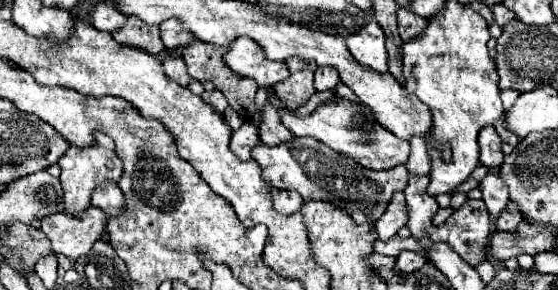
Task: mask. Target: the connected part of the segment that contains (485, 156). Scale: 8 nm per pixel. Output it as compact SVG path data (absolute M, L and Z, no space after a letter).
M483 127L479 133L479 163L485 167L499 167L503 163L501 137L495 127Z

